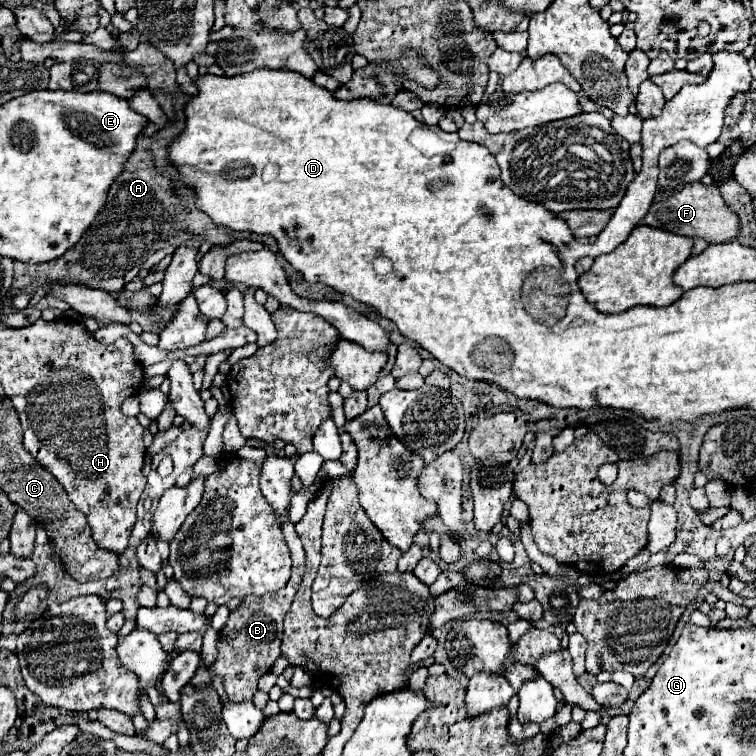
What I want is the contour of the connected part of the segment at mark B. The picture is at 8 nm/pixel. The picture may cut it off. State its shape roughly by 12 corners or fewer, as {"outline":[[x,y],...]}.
{"outline":[[282,522],[292,576],[246,596],[222,628],[210,672],[232,702],[252,700],[280,656],[282,620],[304,574],[304,548]]}

